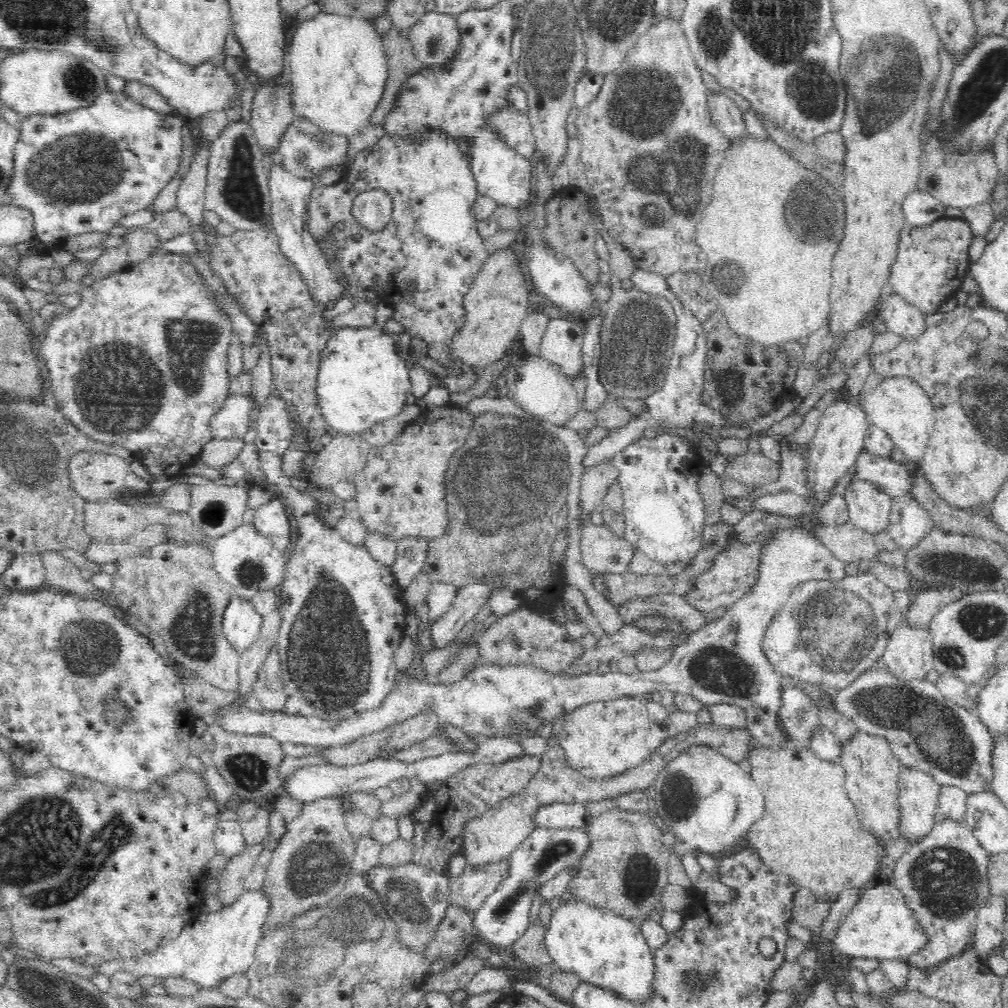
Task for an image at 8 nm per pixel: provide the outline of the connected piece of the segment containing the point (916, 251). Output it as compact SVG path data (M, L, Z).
M944 216L921 227L905 226L899 232L895 259L889 265L887 282L893 290L892 294L898 295L906 304L919 308L926 315L939 312L940 306L953 299L964 284L964 280L968 280L968 270L973 263L972 240L972 229L962 216Z

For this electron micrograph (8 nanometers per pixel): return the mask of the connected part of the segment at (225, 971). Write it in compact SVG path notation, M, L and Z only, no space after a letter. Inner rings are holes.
M246 890L231 906L210 913L198 912L176 936L151 955L137 956L129 964L138 975L183 978L198 988L216 988L239 973L248 974L255 958L256 944L262 941L260 926L267 911L261 891Z

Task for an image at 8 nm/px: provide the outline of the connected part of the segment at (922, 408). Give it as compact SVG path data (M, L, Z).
M908 375L883 376L875 389L864 393L861 404L868 413L870 422L888 432L894 438L898 450L902 450L912 464L921 461L936 418L931 398L916 379Z

